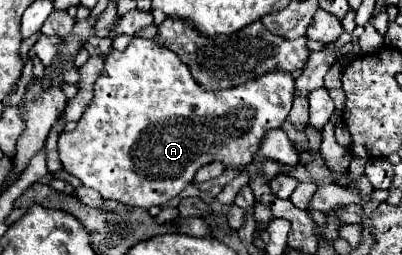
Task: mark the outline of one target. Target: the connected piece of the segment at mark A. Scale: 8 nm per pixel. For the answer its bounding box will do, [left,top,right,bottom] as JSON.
[59,38,295,208]

